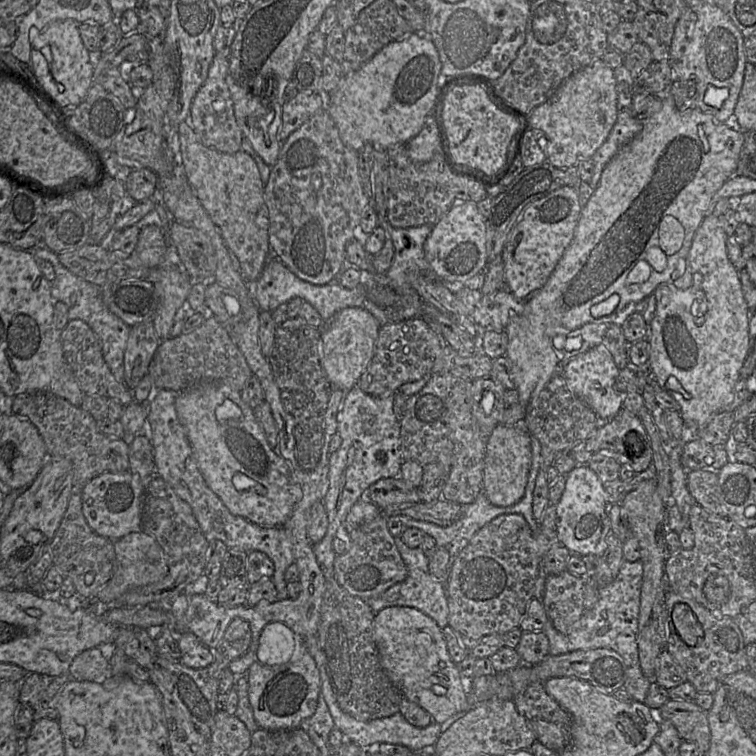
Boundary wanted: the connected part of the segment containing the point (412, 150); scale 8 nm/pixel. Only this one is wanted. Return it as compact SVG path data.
M432 114L426 116L422 130L407 143L407 149L410 158L416 162L426 163L436 153L441 155L439 134Z

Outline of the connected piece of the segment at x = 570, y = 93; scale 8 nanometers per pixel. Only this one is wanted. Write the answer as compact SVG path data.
M596 59L588 66L565 79L550 98L535 107L530 114L530 129L537 131L545 141L543 149L547 161L556 168L569 168L580 160L591 158L606 141L617 119L617 91L614 70L602 59Z

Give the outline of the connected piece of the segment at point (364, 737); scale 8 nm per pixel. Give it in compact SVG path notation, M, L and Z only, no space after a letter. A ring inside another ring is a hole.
M325 657L324 665L319 665L317 660L315 660L315 663L320 673L321 695L329 708L335 727L345 735L345 740L347 739L362 748L375 748L381 743L399 744L409 748L414 753L423 753L430 750L438 741L441 734L441 725L436 722L432 722L425 728L418 728L411 725L399 712L389 717L370 721L360 721L343 712L338 705L325 670Z

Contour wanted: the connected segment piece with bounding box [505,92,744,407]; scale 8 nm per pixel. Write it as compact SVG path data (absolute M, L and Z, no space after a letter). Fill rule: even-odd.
M669 92L656 96L661 99L660 110L651 115L646 122L642 122L642 130L607 163L594 193L582 208L571 244L546 284L524 300L524 311L511 317L505 329L508 337L506 357L510 361L519 401L525 407L555 375L560 362L553 345L555 336L567 335L588 323L612 323L629 303L648 299L658 285L673 283L684 273L693 238L707 216L714 195L736 174L744 143L744 132L733 125L734 117L729 123L720 123L712 115L698 108L682 112L677 110L674 98ZM667 216L676 218L684 228L685 237L681 249L667 256L667 265L662 272L652 268L650 277L645 282L627 283L629 272L638 262L645 261L647 251L652 247L659 247L660 224ZM612 294L620 296L615 311L608 316L594 318L590 312L591 307Z

